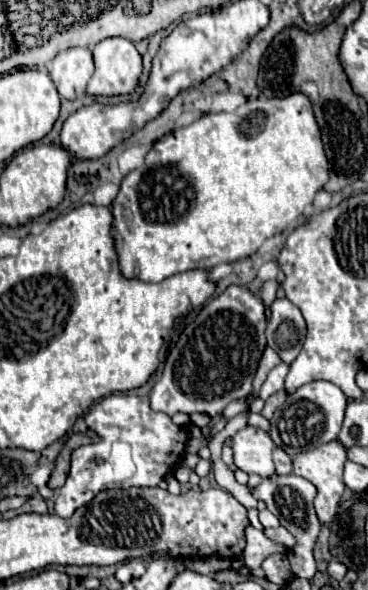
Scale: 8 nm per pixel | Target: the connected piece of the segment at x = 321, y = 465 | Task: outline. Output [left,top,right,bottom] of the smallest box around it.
[292,439,346,523]

